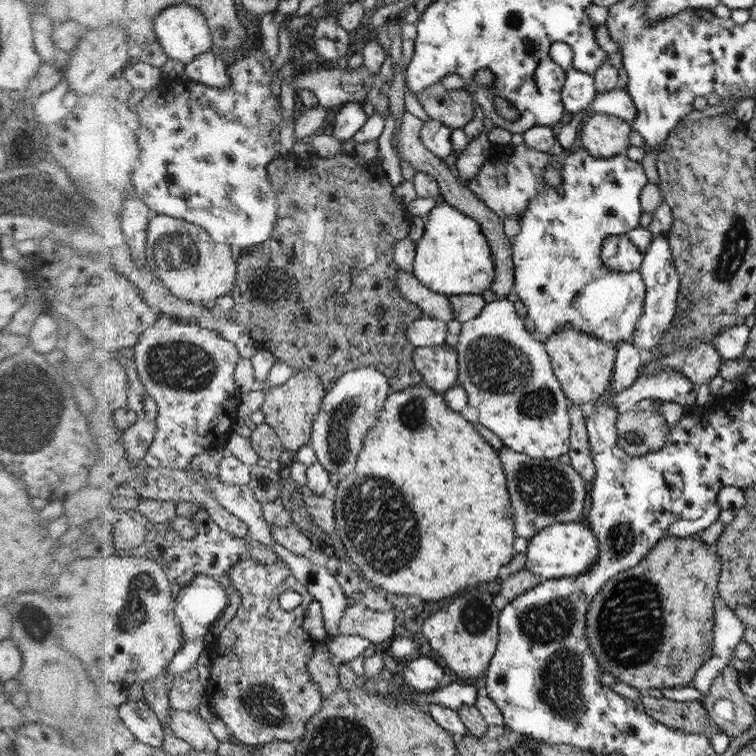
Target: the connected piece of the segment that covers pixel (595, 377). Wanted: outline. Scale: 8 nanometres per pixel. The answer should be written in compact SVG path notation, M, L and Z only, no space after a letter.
M570 325L552 333L545 341L555 375L571 403L586 408L596 402L600 395L608 394L614 376L614 356L617 356L617 351L611 344L586 331L578 331Z

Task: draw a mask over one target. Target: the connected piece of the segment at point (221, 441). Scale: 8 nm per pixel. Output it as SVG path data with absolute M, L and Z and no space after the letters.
M160 313L158 322L143 334L135 348L135 354L140 367L140 379L156 398L160 408L158 433L144 458L145 462L167 472L172 469L186 469L191 466L196 456L204 454L206 450L226 446L242 421L238 414L242 390L238 388L236 378L238 365L243 359L240 348L232 343L232 340L222 337L218 329L202 327L198 322L187 322L180 317Z

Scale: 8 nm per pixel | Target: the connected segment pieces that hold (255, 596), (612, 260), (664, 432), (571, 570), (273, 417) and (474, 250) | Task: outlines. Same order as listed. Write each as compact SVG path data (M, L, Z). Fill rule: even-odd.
M248 555L242 559L234 568L228 572L232 584L240 595L242 596L242 605L240 606L237 615L225 626L224 631L220 634L217 640L218 649L215 651L218 659L212 660L212 671L210 681L207 684L207 698L209 699L212 707L216 708L219 716L226 722L226 725L234 730L235 741L238 741L241 745L266 745L276 740L295 742L295 740L301 740L308 734L308 726L313 719L323 712L323 702L325 701L324 692L322 692L321 685L314 679L312 671L310 671L310 662L316 654L316 648L320 646L321 640L315 637L310 631L306 629L307 614L311 610L311 604L315 602L315 596L309 591L308 586L304 586L292 570L291 565L284 562L279 558L272 564L264 564L256 561ZM288 590L293 590L301 593L304 596L304 601L301 605L297 606L293 611L288 611L286 608L282 608L280 600L282 600L282 594L286 594Z
M625 233L608 236L603 244L604 264L618 272L639 271L644 260L640 250Z
M632 409L616 420L619 445L630 456L647 455L666 446L670 427L658 411Z
M572 521L544 527L529 539L525 568L544 579L574 578L586 574L599 556L599 537L590 524Z
M302 370L286 384L266 389L266 399L262 408L266 413L266 422L274 426L285 448L288 448L292 455L299 453L304 445L312 444L313 428L320 411L323 410L323 402L328 393L320 376L312 370Z
M440 199L430 212L424 235L416 246L413 275L423 285L438 294L481 294L491 288L495 281L495 261L490 242L484 237L482 226L466 213L459 212L454 205Z

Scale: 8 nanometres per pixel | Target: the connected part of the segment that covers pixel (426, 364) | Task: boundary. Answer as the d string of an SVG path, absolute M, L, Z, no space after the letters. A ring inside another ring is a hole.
M443 343L434 347L416 347L412 362L422 377L421 384L438 393L444 393L458 384L459 357L454 346Z

